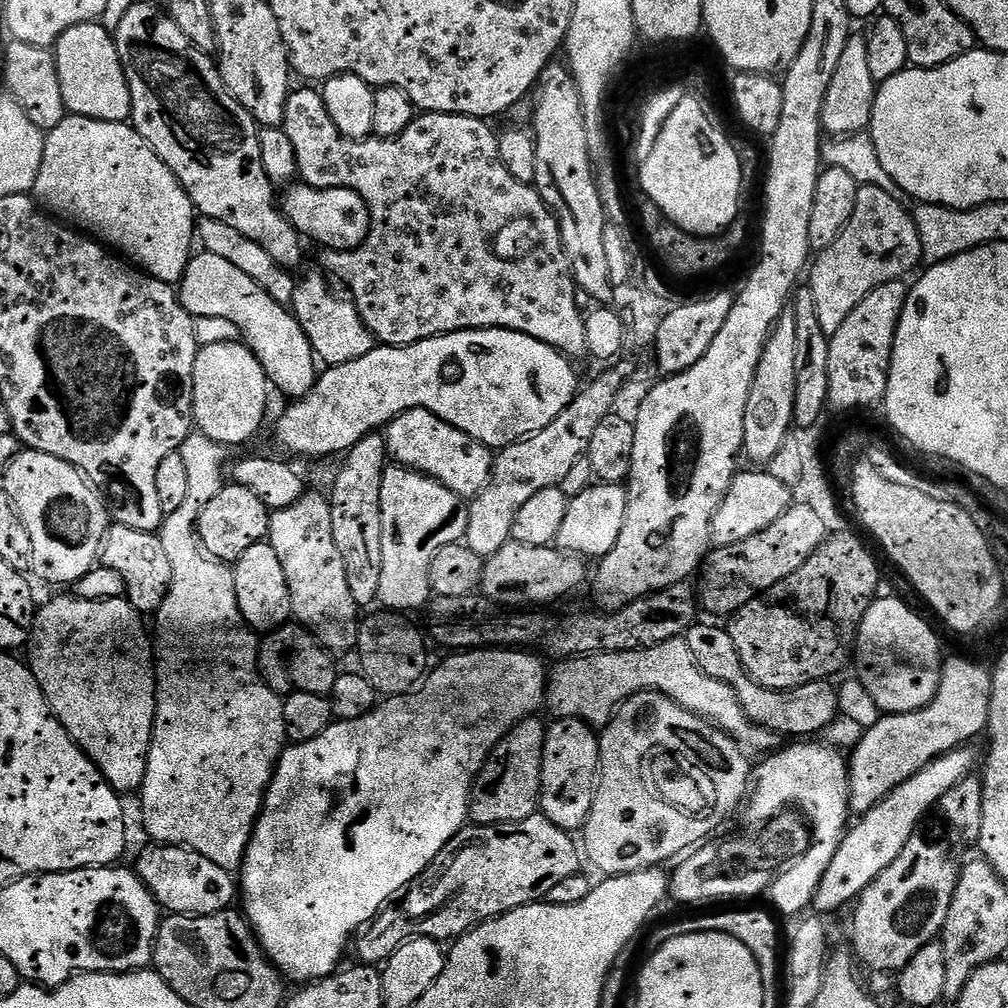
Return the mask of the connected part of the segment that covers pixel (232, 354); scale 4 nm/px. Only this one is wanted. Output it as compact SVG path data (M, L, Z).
M225 339L220 344L205 343L194 362L195 427L219 444L244 444L254 439L264 424L268 392L268 376L247 344Z

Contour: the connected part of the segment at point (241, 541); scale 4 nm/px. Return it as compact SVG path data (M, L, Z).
M235 482L225 483L220 493L200 511L200 543L205 552L216 560L238 561L242 554L246 554L246 550L250 550L250 546L261 543L267 537L269 519L270 510L262 502L262 498L258 498L258 494Z

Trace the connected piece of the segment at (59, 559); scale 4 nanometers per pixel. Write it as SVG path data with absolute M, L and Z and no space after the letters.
M22 450L10 462L2 478L2 488L12 499L16 512L30 534L30 542L34 545L32 566L35 575L40 575L48 584L72 586L97 567L102 556L104 537L108 535L110 527L110 508L105 497L89 483L80 469L70 462L62 462L62 458L54 458L54 454Z

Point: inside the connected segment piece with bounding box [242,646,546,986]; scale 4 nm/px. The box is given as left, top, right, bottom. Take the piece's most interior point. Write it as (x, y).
(351, 817)

